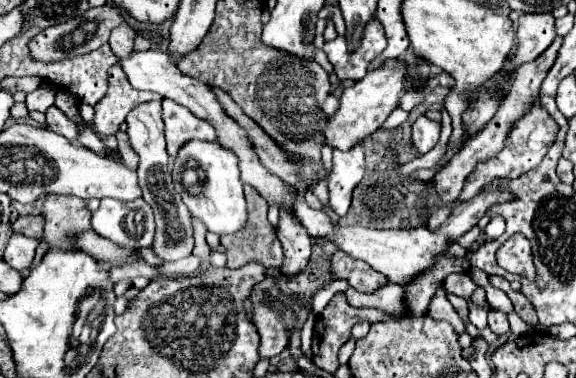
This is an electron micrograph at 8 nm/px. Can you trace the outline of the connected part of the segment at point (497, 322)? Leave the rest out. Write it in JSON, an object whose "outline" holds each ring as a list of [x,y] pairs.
{"outline":[[[490,309],[488,311],[488,327],[494,331],[497,336],[501,336],[510,331],[510,325],[508,325],[508,317],[496,309]]]}

